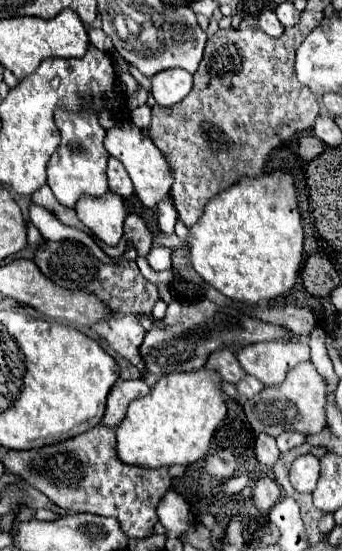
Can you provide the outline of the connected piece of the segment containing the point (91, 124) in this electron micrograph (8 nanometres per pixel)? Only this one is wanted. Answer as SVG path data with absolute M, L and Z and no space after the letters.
M57 110L55 122L61 132L61 144L47 162L47 184L53 190L55 198L65 208L73 208L77 200L83 196L93 196L93 198L105 196L109 192L107 174L105 174L109 154L103 146L105 130L99 126L97 116L91 112L67 114L65 110Z

